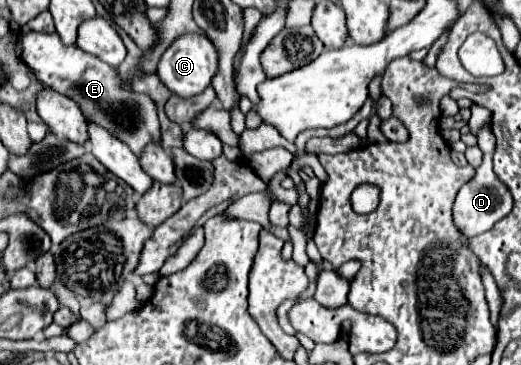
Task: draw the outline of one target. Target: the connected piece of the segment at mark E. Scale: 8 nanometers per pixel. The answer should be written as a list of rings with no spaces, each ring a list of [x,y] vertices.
[[[32,30],[20,32],[18,58],[22,58],[22,62],[32,70],[32,74],[36,76],[36,80],[42,82],[42,86],[48,86],[68,98],[74,98],[84,116],[88,116],[92,122],[96,122],[98,126],[106,128],[116,138],[126,142],[136,156],[140,156],[146,144],[150,142],[160,144],[160,124],[156,104],[146,94],[124,90],[118,82],[120,76],[112,66],[104,64],[92,54],[86,54],[76,44],[74,46],[62,44],[58,34]]]

